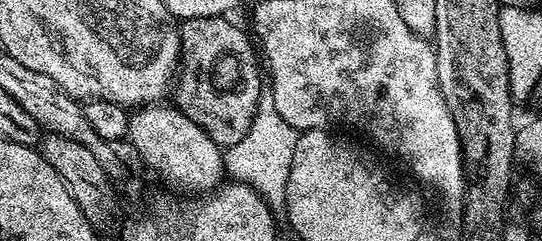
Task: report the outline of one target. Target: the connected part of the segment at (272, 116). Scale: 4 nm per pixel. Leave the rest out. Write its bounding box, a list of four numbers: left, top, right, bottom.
[223,99,299,215]

